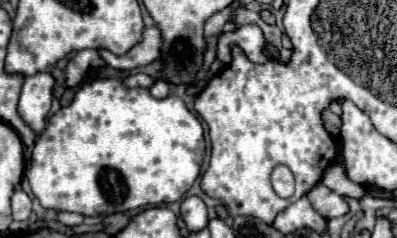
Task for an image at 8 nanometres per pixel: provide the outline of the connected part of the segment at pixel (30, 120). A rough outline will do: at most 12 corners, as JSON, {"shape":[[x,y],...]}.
{"shape":[[47,71],[23,81],[17,111],[33,131],[43,131],[53,101]]}

